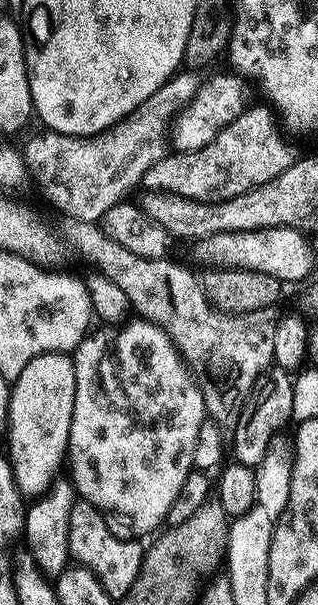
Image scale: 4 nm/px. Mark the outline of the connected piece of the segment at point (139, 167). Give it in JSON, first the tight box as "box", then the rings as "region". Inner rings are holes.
{"box":[22,72,198,223],"region":[[[188,72],[173,74],[123,120],[101,134],[88,135],[92,142],[68,142],[68,134],[55,132],[34,135],[22,147],[23,159],[56,212],[66,218],[99,223],[105,212],[125,197],[124,192],[135,182],[139,183],[157,159],[165,157],[166,120],[188,105],[198,86],[191,77],[195,78]],[[44,150],[48,150],[48,170],[44,170]],[[52,154],[56,154],[56,162],[52,162]],[[36,158],[40,158],[39,168],[36,168]]]}

